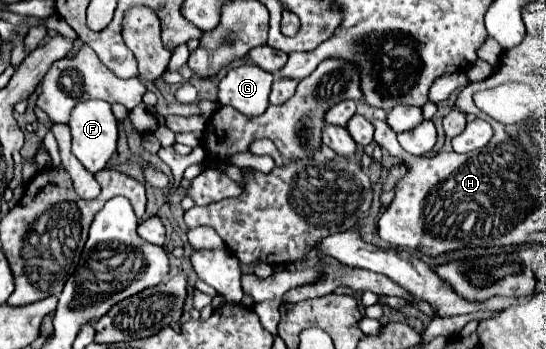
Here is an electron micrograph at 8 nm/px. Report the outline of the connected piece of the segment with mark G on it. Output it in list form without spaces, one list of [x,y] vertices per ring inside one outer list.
[[[242,65],[230,69],[228,75],[218,85],[218,103],[232,105],[246,117],[258,117],[268,107],[272,73],[256,65]]]

